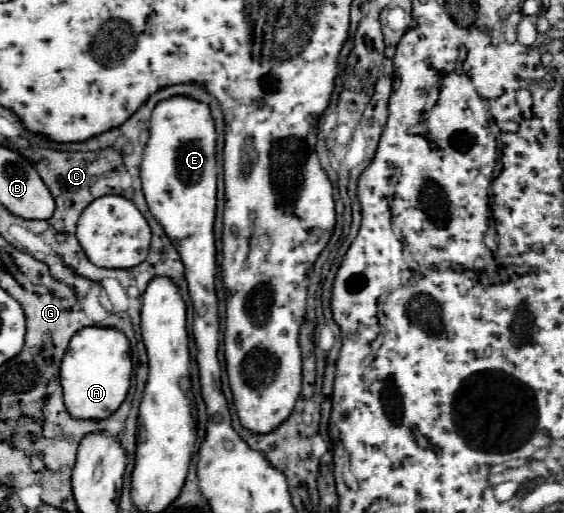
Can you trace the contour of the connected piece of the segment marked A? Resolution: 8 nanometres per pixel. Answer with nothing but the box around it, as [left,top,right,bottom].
[61,326,133,420]

